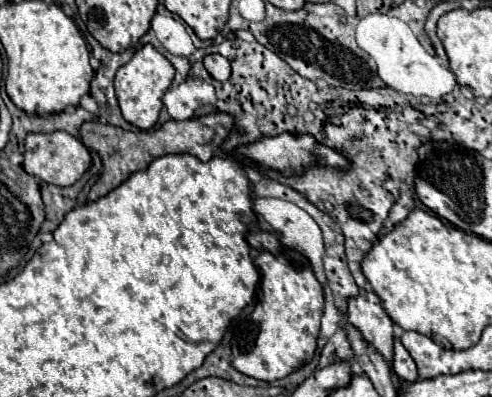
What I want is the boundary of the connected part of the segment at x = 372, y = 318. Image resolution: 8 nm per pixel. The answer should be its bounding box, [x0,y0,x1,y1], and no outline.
[347,292,393,362]

